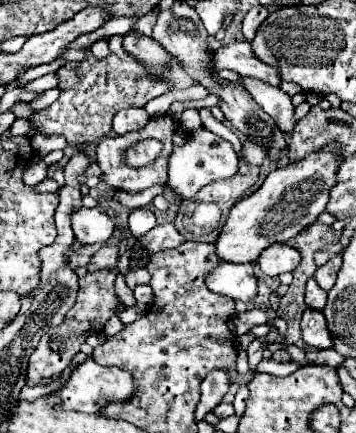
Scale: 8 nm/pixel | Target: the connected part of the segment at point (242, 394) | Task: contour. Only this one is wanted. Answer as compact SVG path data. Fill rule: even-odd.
M243 384L243 386L239 386L239 390L237 390L237 394L235 394L235 400L233 400L233 406L235 406L235 414L237 414L237 416L243 416L247 398L249 398L249 390L247 390L247 386Z

